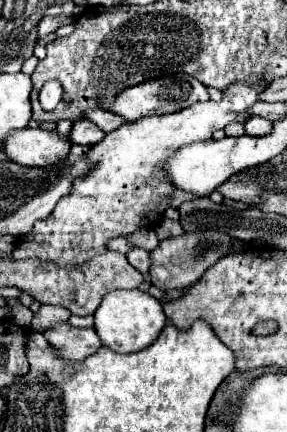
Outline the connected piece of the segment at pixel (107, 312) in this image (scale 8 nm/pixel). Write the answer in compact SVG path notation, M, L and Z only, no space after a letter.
M140 289L110 291L102 299L94 317L96 317L94 329L96 329L98 337L102 339L102 343L106 347L110 347L116 353L134 353L134 351L140 351L144 347L152 345L156 341L156 337L160 335L160 331L168 323L166 315L162 311L162 303Z

